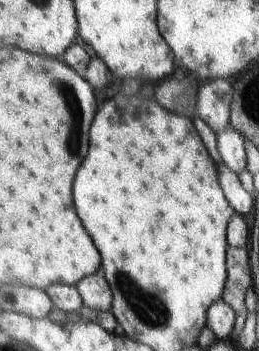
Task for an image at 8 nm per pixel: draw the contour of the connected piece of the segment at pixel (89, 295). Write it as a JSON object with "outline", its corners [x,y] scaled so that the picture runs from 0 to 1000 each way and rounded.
{"outline":[[[398,764],[355,786],[324,789],[293,821],[309,826],[313,846],[344,880],[375,886],[421,886],[432,872],[432,829],[402,786]]]}

